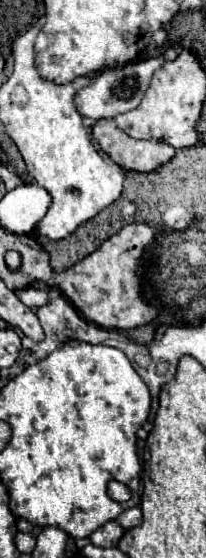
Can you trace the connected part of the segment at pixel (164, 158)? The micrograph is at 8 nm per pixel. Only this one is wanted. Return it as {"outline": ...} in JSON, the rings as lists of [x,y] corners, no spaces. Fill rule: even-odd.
{"outline":[[[103,118],[93,126],[93,138],[101,150],[123,170],[153,172],[175,156],[175,148],[159,140],[135,140],[115,126],[111,118]]]}

